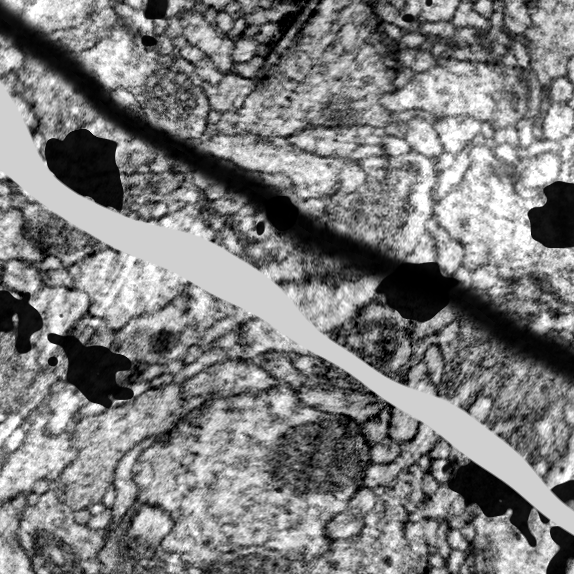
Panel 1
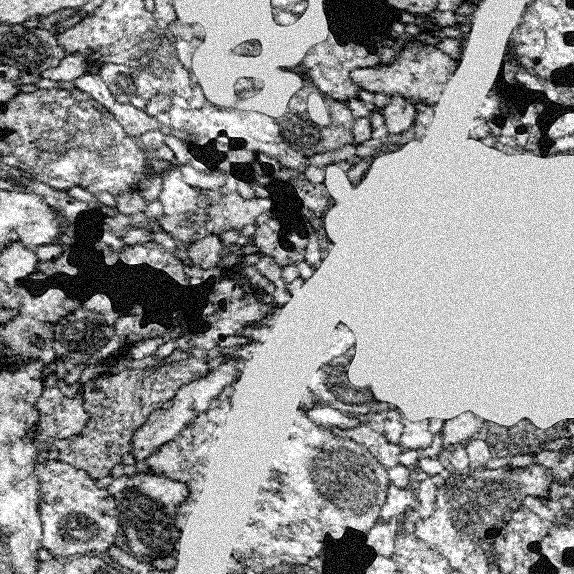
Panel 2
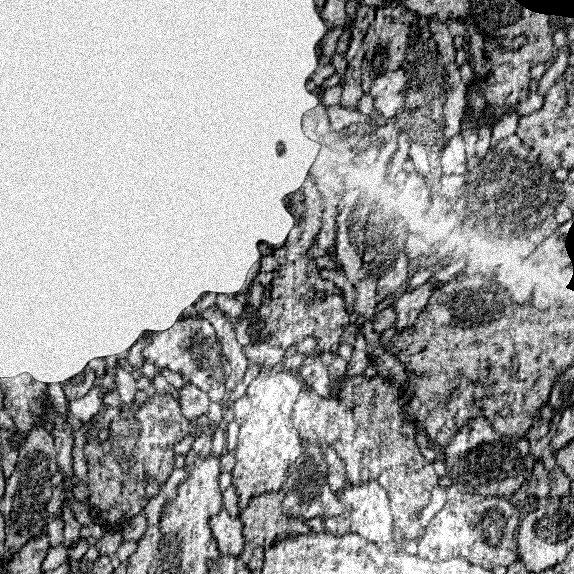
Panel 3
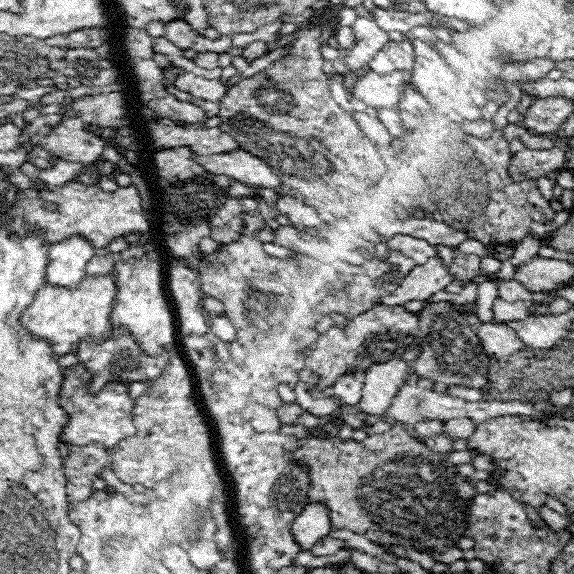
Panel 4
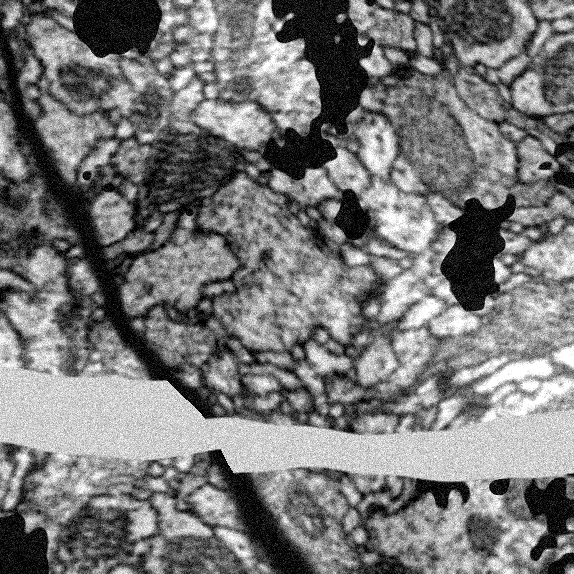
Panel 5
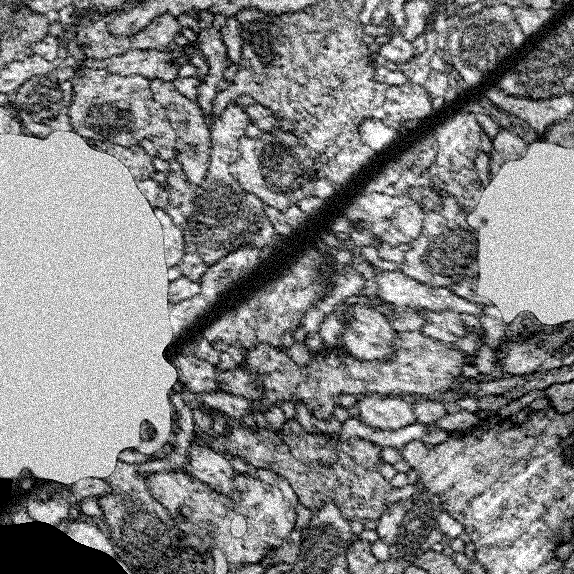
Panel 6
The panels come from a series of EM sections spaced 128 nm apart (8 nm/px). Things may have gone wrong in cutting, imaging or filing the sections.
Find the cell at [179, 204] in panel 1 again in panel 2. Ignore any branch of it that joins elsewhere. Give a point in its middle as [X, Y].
[136, 236]

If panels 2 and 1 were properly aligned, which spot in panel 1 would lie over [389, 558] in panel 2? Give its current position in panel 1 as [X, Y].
[358, 541]

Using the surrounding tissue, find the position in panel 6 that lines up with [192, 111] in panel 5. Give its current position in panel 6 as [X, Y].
[229, 156]

